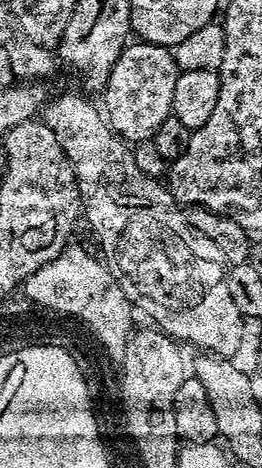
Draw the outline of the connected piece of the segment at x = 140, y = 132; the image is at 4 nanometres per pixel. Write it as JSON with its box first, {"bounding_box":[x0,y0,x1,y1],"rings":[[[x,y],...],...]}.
{"bounding_box":[105,39,179,142],"rings":[[[144,39],[138,43],[128,44],[117,59],[105,86],[107,124],[124,142],[152,140],[157,127],[161,127],[161,123],[165,123],[165,119],[172,116],[173,87],[177,87],[179,74],[174,52],[168,46],[151,45]]]}

